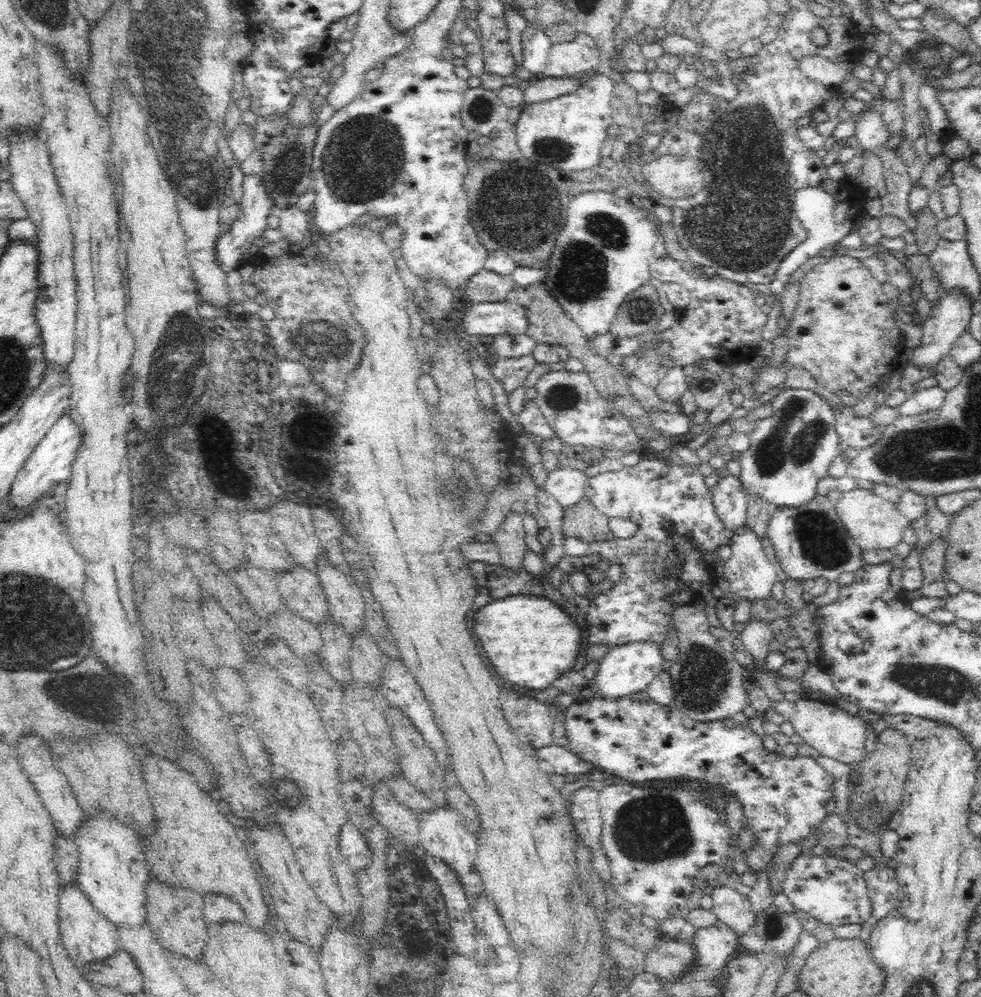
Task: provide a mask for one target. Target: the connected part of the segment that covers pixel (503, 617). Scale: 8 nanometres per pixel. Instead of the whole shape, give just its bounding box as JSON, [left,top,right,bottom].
[471,594,582,690]

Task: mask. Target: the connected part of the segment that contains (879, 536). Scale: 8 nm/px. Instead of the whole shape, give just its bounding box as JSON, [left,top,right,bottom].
[836,485,909,551]

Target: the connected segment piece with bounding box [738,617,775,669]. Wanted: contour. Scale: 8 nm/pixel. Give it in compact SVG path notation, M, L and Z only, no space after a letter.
M754 617L745 626L746 628L742 630L738 638L742 641L746 653L750 653L757 661L757 667L760 669L762 662L771 654L769 643L775 638L775 635L769 622L755 620Z

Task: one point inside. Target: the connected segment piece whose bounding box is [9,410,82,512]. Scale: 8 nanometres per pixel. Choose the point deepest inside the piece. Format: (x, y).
(51, 462)

